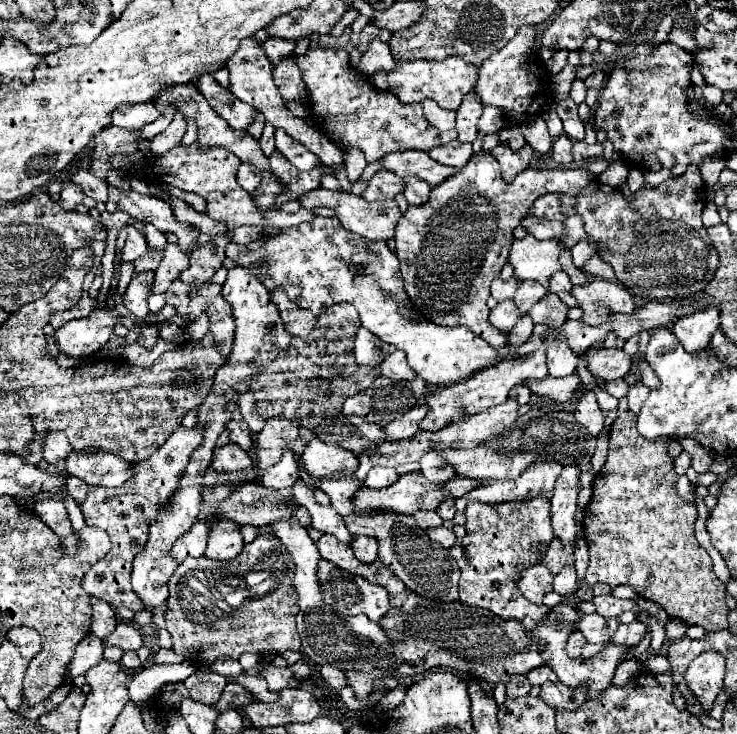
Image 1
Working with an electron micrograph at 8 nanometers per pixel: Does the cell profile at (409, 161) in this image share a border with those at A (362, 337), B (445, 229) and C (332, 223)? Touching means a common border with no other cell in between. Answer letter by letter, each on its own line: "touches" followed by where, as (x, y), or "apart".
A: apart
B: touches (446, 179)
C: apart

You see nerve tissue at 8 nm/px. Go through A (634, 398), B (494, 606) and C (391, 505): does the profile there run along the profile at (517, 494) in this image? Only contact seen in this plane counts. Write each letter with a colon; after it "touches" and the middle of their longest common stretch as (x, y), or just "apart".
A: apart
B: touches (508, 502)
C: touches (469, 490)

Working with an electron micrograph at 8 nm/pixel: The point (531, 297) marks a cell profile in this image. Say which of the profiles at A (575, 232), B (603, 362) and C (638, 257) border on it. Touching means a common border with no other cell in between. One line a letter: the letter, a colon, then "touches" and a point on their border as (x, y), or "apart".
A: apart
B: apart
C: apart

